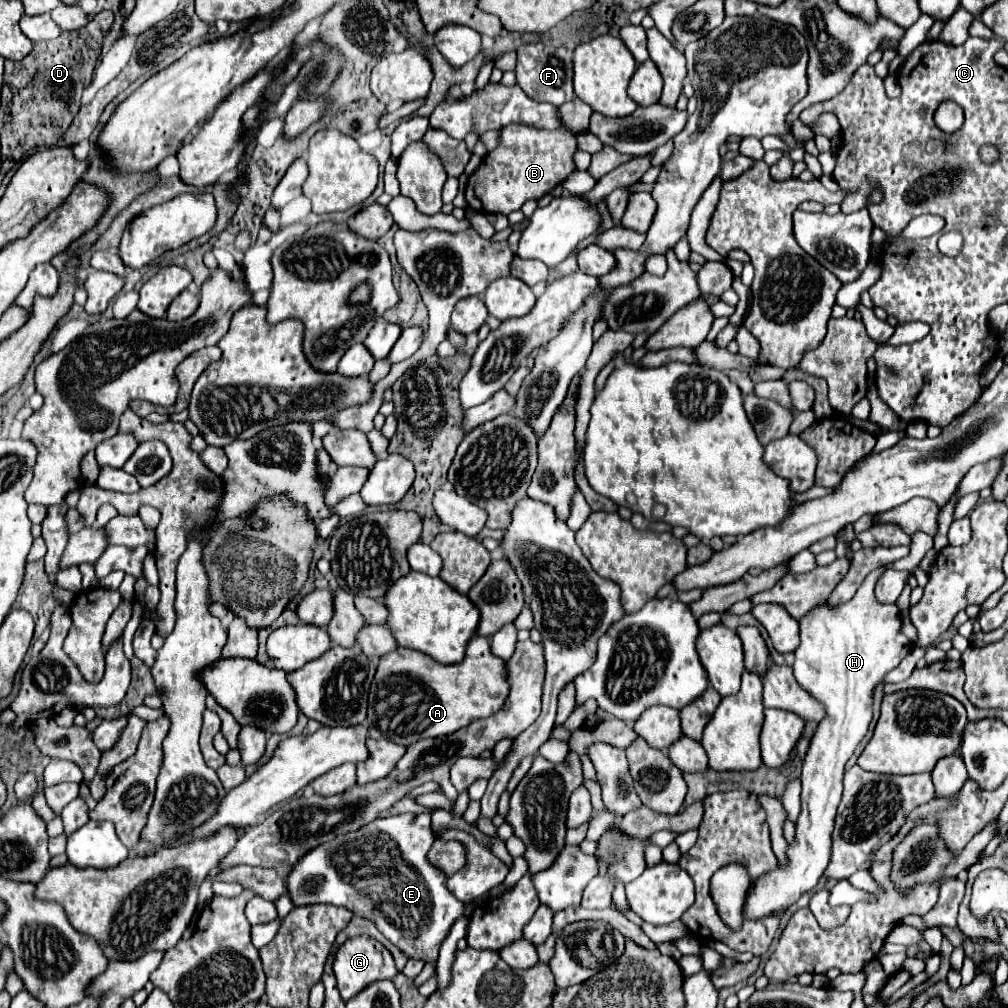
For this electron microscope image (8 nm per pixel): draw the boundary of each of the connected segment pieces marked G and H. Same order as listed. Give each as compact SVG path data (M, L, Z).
M361 934L361 936L353 936L349 938L337 952L335 952L335 962L333 962L333 974L337 978L337 988L343 1000L349 1000L351 996L355 996L357 992L361 992L365 986L369 986L371 982L377 980L391 980L399 970L395 968L393 956L391 952L377 942L375 938Z
M873 570L857 590L857 594L845 602L839 604L835 610L831 610L827 604L809 612L801 622L801 646L795 650L795 680L797 684L807 690L815 700L819 700L825 706L825 718L817 724L815 734L809 742L807 754L803 758L803 792L801 792L801 814L795 824L795 842L787 846L787 864L777 864L775 870L765 872L753 882L753 888L747 894L745 900L745 918L747 920L763 920L771 914L783 912L791 908L805 892L813 890L819 878L823 876L829 858L831 858L831 832L833 832L833 818L837 812L837 806L841 802L843 792L843 768L845 762L851 758L853 750L861 742L861 738L867 734L867 728L871 724L871 704L873 704L873 690L883 680L883 676L893 670L911 650L911 640L901 632L901 616L899 608L895 604L881 604L877 602L873 588L877 578L883 574L883 570Z

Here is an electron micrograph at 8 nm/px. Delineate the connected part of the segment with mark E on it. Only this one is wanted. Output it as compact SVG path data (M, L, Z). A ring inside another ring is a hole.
M397 814L383 820L375 820L357 832L337 836L327 844L317 846L289 872L289 894L295 906L305 904L333 904L351 910L355 916L371 920L379 932L391 940L407 958L417 958L423 962L437 962L441 942L447 938L451 926L465 916L465 904L459 902L445 888L445 874L433 868L425 854L429 852L435 836L431 832L429 814Z

